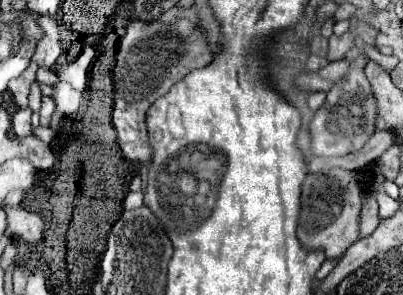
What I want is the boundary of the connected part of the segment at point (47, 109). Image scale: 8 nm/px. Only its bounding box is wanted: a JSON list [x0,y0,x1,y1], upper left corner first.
[41,96,55,126]

